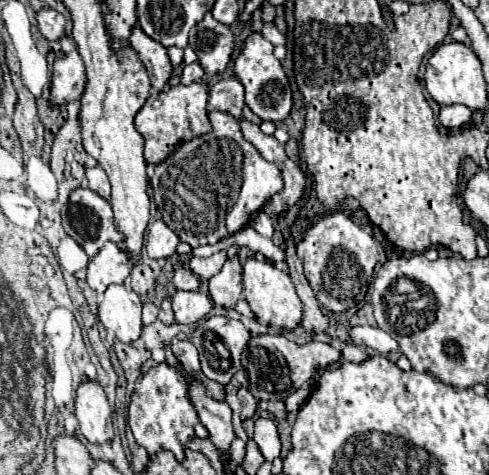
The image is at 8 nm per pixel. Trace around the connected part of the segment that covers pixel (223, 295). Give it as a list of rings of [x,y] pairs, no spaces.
[[[239,257],[227,259],[221,271],[209,279],[208,288],[215,304],[233,309],[242,295],[242,266],[239,265]]]

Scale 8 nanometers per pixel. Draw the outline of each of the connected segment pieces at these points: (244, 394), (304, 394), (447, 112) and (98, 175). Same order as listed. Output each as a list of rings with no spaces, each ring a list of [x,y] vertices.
[[[239,387],[237,397],[241,401],[241,419],[249,419],[257,409],[257,399],[245,387]]]
[[[301,387],[301,389],[297,389],[295,393],[291,393],[291,395],[285,399],[285,409],[287,409],[287,413],[291,413],[291,411],[299,411],[301,405],[307,401],[309,393],[311,393],[309,387]]]
[[[443,105],[439,111],[439,121],[445,129],[463,127],[471,119],[471,109],[465,105]]]
[[[97,165],[97,167],[91,167],[87,171],[87,181],[89,181],[89,189],[95,191],[97,195],[101,195],[103,199],[109,199],[111,197],[111,187],[109,187],[109,179],[105,175],[105,171]]]

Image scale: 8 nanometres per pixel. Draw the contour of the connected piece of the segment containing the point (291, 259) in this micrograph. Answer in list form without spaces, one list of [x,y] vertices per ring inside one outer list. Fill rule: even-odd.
[[[289,237],[289,243],[287,243],[287,263],[289,263],[289,275],[295,283],[295,289],[297,289],[297,295],[299,299],[303,301],[303,307],[305,307],[305,313],[303,313],[303,327],[309,327],[313,333],[321,333],[329,327],[329,317],[323,313],[323,307],[319,305],[319,301],[315,299],[315,293],[311,289],[311,285],[307,283],[305,275],[303,275],[303,267],[301,267],[301,261],[299,257],[295,255],[295,243],[293,239]]]

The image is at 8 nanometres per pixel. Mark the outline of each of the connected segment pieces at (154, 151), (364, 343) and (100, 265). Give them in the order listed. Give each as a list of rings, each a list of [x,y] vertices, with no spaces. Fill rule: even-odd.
[[[191,83],[191,85],[177,85],[171,89],[163,89],[157,95],[151,95],[145,107],[137,113],[135,127],[145,139],[145,161],[151,165],[163,163],[181,143],[201,137],[211,131],[211,123],[207,117],[207,85],[205,83]]]
[[[351,327],[349,335],[351,335],[351,341],[359,347],[375,349],[379,353],[397,351],[397,341],[389,333],[381,331],[379,327]]]
[[[105,243],[87,265],[87,285],[93,291],[103,293],[111,283],[125,283],[129,273],[131,269],[123,249],[117,243]]]

